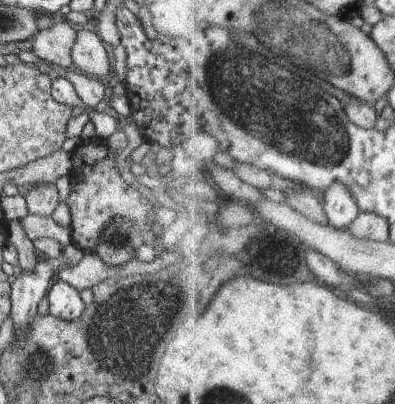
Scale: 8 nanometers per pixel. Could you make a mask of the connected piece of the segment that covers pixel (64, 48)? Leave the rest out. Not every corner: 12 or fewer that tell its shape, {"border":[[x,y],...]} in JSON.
{"border":[[56,17],[32,38],[30,57],[72,67],[75,33]]}

